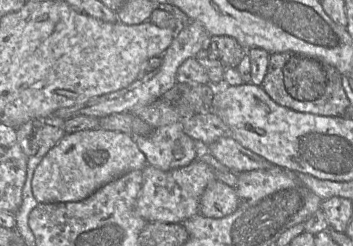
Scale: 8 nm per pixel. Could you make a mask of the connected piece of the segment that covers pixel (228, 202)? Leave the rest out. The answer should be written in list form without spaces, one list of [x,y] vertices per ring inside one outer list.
[[[213,180],[205,188],[199,205],[199,213],[205,217],[223,218],[236,211],[239,198],[233,187]]]

